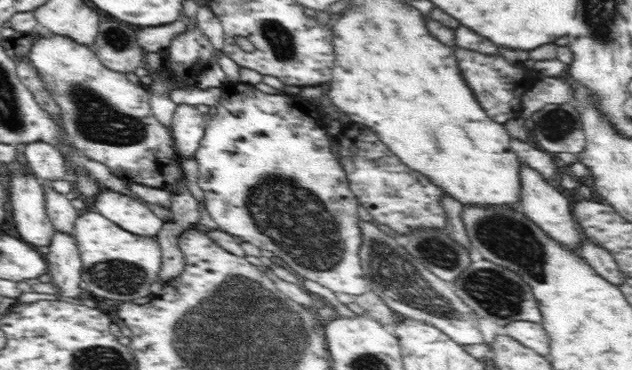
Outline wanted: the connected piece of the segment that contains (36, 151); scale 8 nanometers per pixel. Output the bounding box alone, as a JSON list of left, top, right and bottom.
[25,142,71,182]

